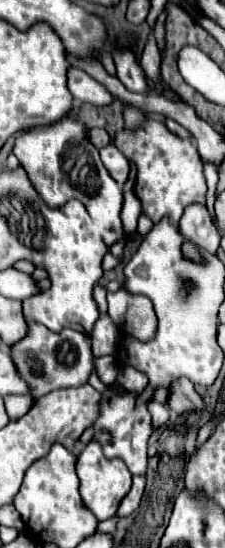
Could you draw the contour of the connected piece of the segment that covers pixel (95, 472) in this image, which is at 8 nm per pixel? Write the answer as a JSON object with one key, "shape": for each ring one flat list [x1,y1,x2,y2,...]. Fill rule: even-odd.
{"shape":[[90,442,82,452,78,460,78,478,80,478,80,494,84,498,84,504,96,514,96,518,108,520,116,514,120,500,128,494,132,486,132,474,128,472,122,458,106,458,102,452,102,446,98,442]]}

